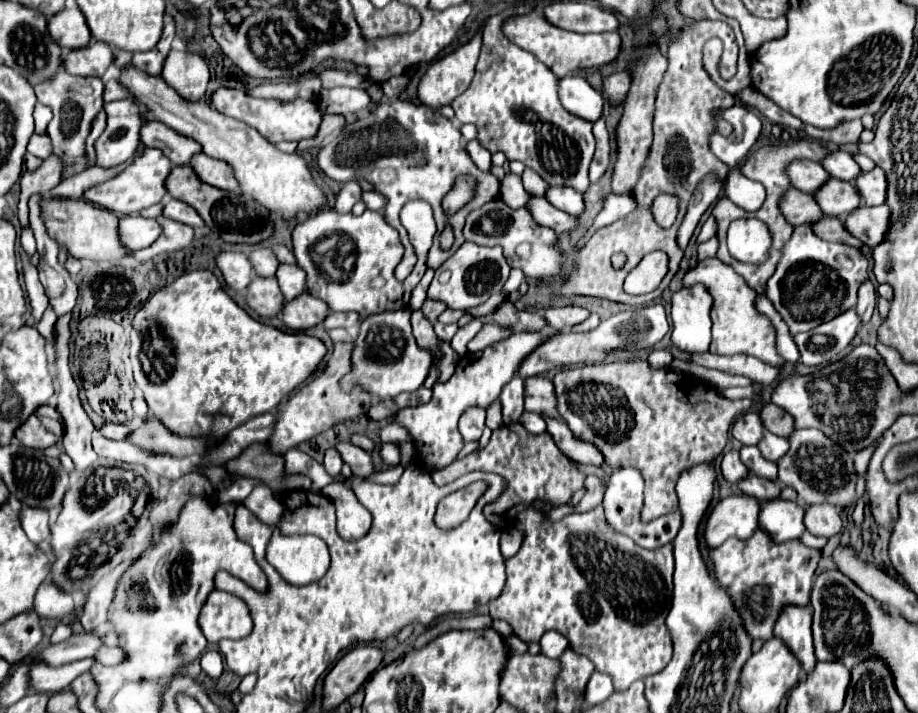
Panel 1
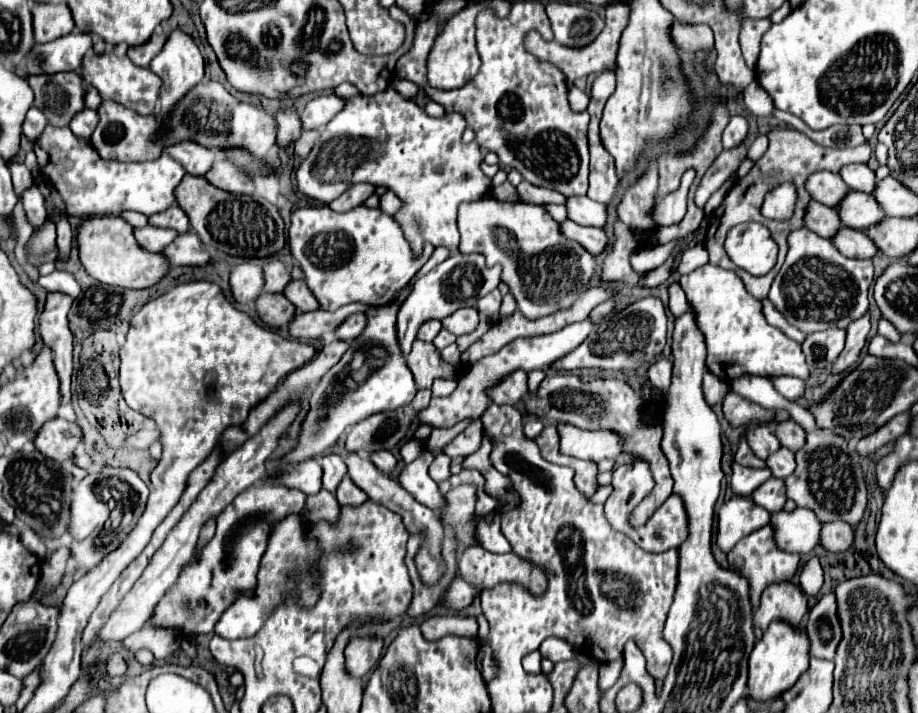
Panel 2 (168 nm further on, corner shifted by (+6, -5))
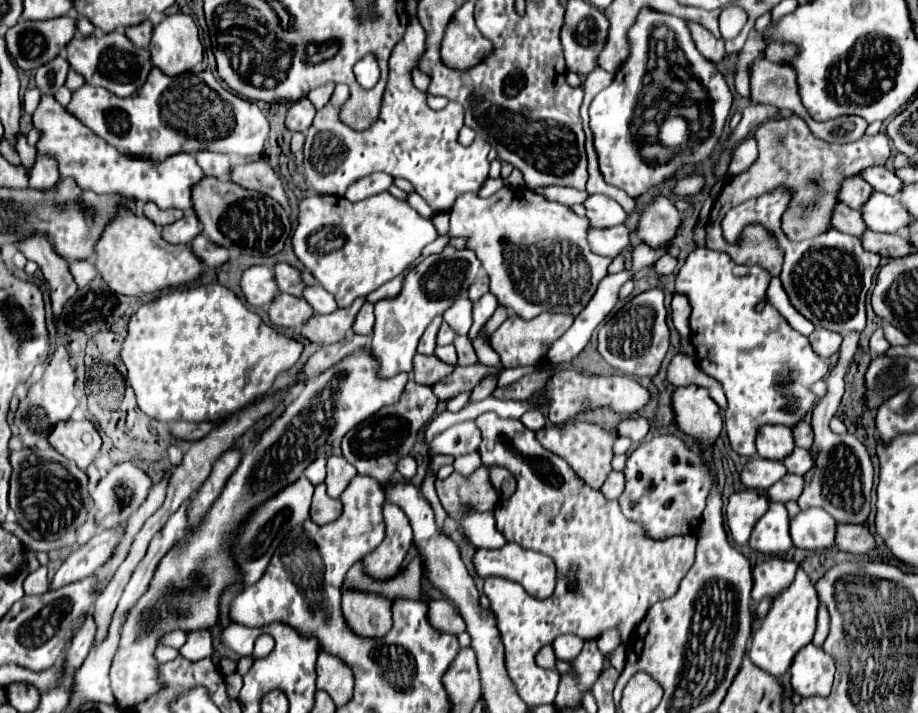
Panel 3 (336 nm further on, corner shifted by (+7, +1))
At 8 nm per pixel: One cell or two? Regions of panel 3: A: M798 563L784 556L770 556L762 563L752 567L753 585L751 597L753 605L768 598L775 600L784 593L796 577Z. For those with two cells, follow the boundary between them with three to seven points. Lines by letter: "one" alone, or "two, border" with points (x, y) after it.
A: one

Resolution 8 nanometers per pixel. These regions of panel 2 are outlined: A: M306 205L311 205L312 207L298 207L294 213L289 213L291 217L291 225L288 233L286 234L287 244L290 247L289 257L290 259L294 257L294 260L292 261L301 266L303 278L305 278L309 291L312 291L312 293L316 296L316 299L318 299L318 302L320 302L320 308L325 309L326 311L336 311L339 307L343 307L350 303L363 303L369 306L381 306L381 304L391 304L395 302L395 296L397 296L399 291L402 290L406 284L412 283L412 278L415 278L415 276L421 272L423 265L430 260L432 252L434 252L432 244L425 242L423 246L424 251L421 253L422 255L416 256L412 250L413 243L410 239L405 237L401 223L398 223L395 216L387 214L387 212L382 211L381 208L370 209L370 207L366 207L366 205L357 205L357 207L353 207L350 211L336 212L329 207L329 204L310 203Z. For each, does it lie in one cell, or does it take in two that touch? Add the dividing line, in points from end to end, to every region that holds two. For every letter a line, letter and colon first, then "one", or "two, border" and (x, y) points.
A: one

